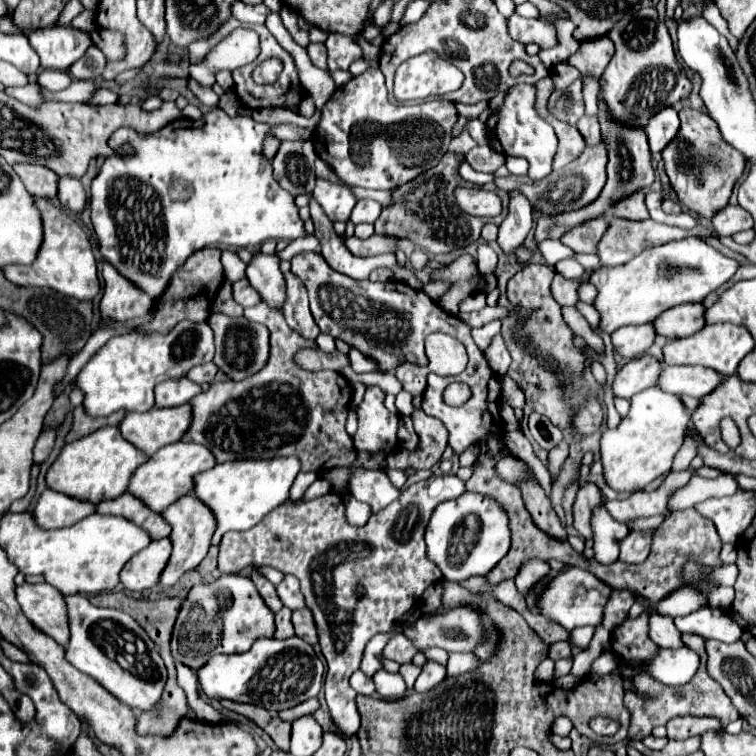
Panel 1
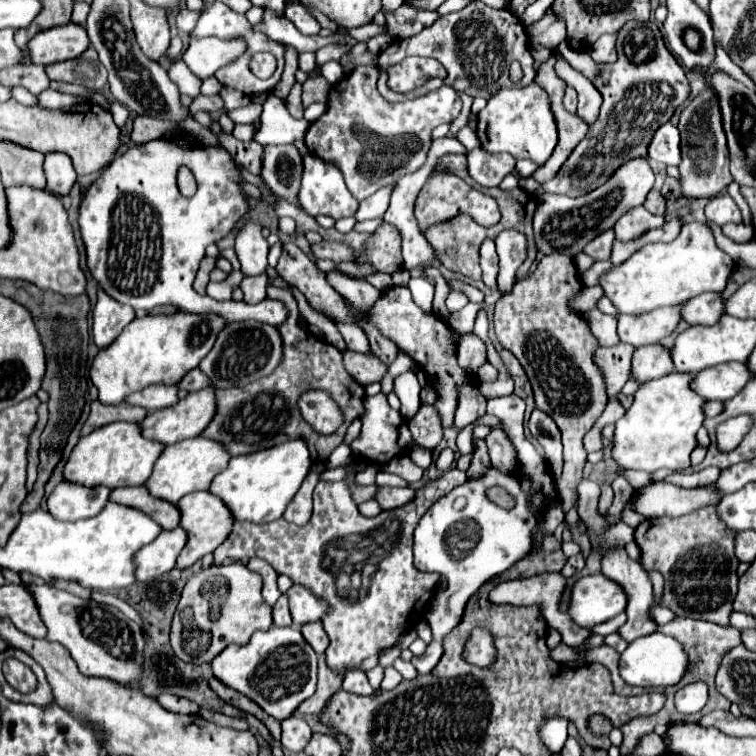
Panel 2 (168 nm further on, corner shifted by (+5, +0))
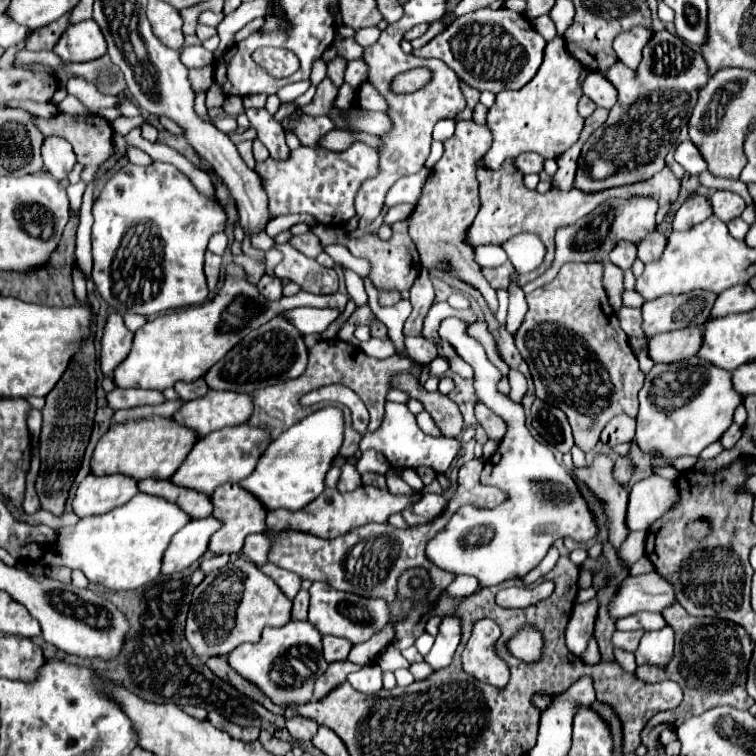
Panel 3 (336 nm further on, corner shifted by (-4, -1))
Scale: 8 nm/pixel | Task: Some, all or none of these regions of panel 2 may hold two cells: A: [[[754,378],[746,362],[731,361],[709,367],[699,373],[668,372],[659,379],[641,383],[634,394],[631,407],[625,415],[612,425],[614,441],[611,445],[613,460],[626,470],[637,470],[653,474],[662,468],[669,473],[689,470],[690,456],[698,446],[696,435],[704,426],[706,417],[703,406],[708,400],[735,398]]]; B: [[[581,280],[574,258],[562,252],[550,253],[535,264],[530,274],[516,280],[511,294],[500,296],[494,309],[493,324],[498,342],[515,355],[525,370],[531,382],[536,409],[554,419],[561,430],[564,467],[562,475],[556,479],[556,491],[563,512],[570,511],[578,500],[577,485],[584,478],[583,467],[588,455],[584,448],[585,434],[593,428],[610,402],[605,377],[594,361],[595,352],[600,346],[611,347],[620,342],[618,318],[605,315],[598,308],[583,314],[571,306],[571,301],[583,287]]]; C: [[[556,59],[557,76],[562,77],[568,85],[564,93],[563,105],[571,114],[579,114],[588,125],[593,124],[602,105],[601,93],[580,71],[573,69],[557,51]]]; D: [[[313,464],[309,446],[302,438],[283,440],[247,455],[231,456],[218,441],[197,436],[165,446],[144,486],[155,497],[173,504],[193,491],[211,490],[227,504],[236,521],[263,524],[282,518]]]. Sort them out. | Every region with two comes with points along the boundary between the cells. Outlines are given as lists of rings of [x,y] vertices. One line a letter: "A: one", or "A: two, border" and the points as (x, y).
A: two, border (696, 374), (693, 378), (692, 387), (707, 400)
B: two, border (585, 314), (590, 331), (600, 345)
C: two, border (568, 86), (574, 90), (577, 96), (576, 113)
D: two, border (232, 456), (226, 468), (212, 479), (208, 487), (209, 489)

